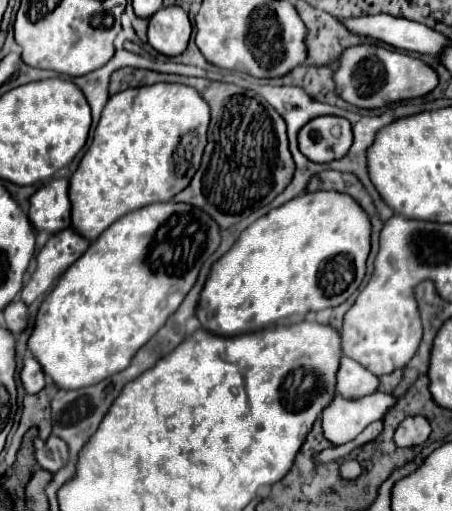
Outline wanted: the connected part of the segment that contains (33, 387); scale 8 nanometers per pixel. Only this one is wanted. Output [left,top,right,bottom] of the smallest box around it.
[21,352,45,394]

